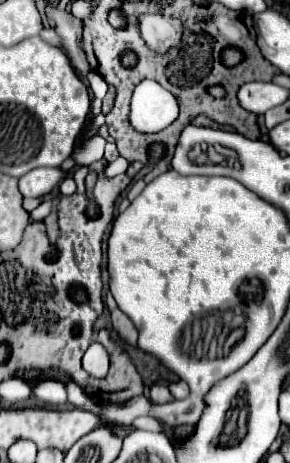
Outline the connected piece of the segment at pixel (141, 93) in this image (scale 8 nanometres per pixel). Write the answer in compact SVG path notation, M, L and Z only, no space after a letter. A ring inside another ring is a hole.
M141 81L131 99L129 121L140 133L156 133L169 127L179 115L177 99L157 81ZM161 103L161 107L157 107Z

